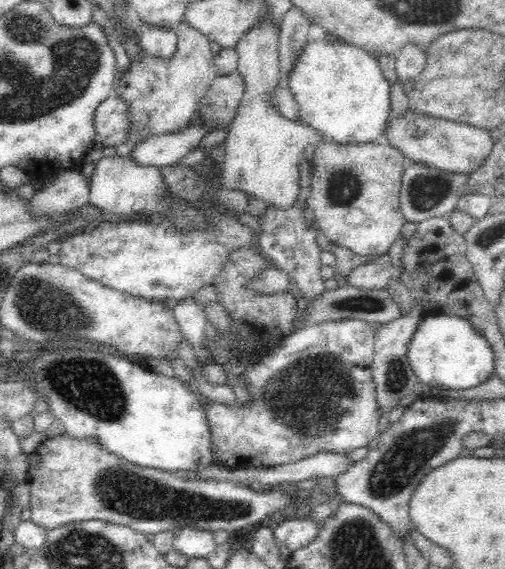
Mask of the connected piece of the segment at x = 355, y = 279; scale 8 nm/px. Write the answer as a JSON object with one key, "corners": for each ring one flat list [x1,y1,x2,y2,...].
{"corners":[[387,256,376,258,374,262,355,267,341,280,342,283,359,289,387,288,389,279,398,274]]}

